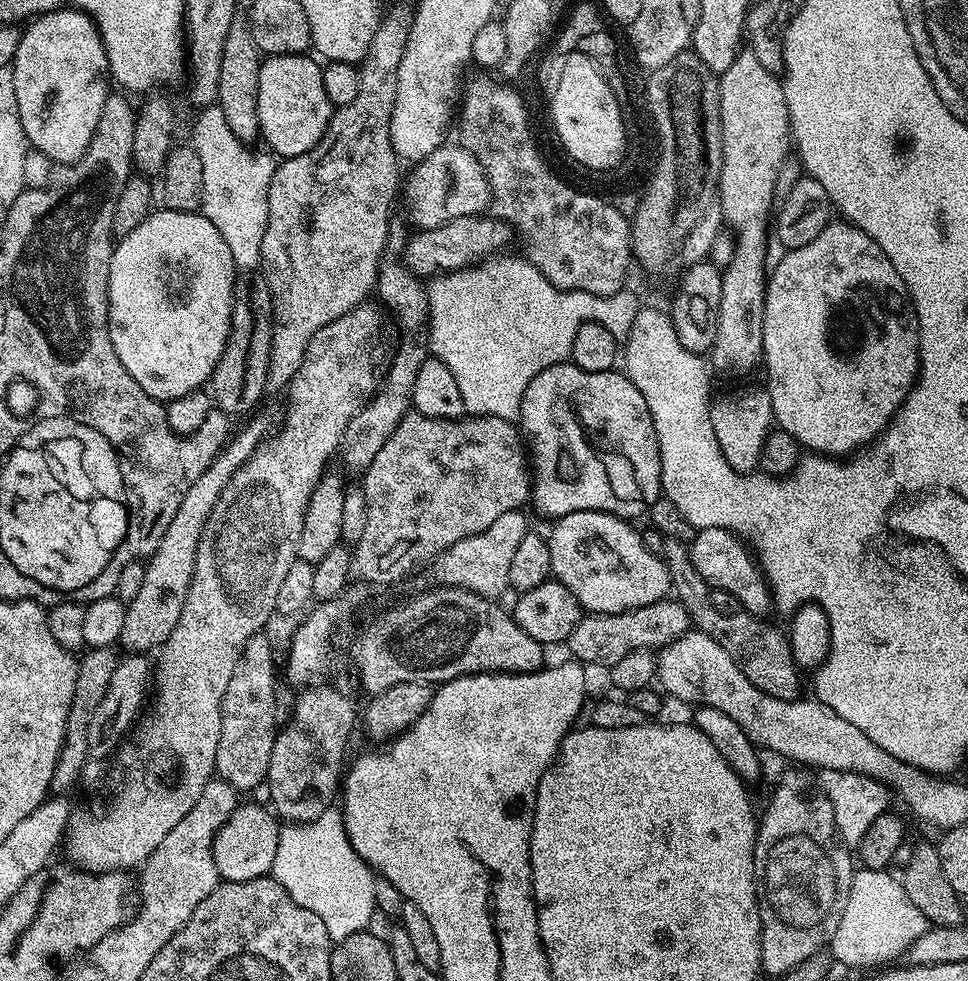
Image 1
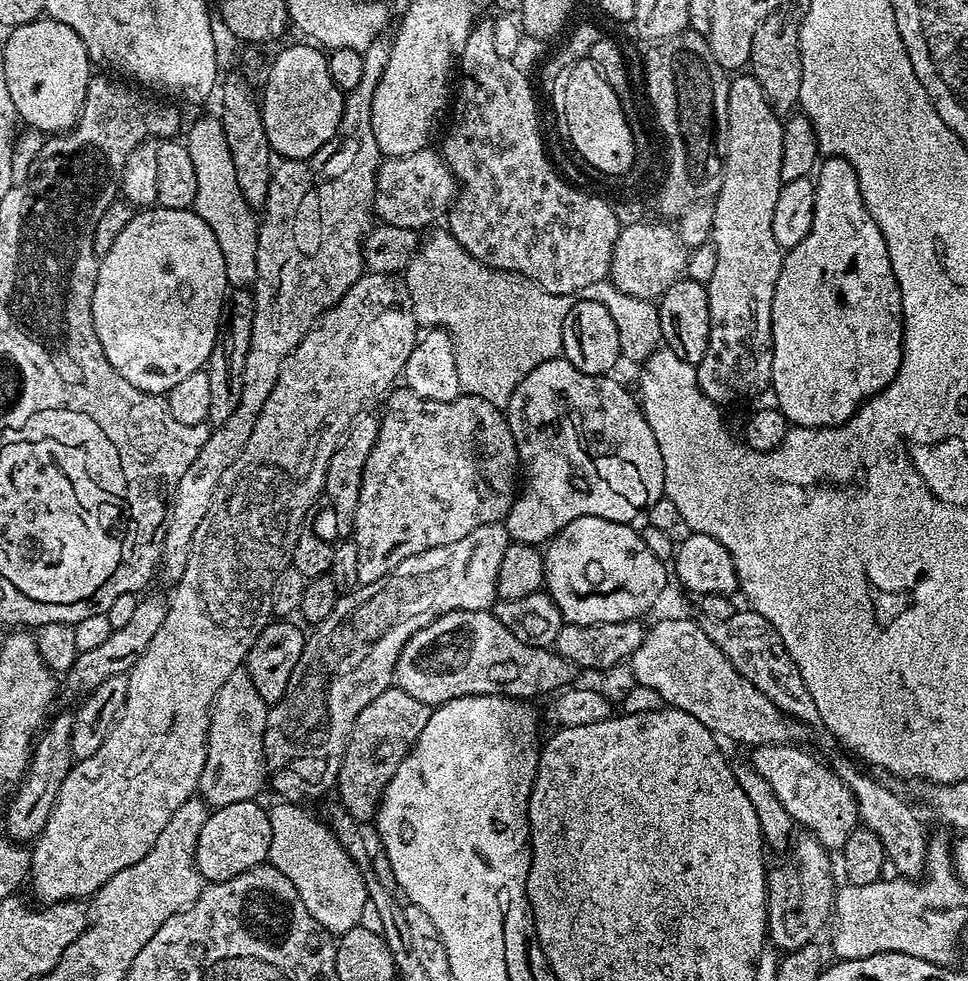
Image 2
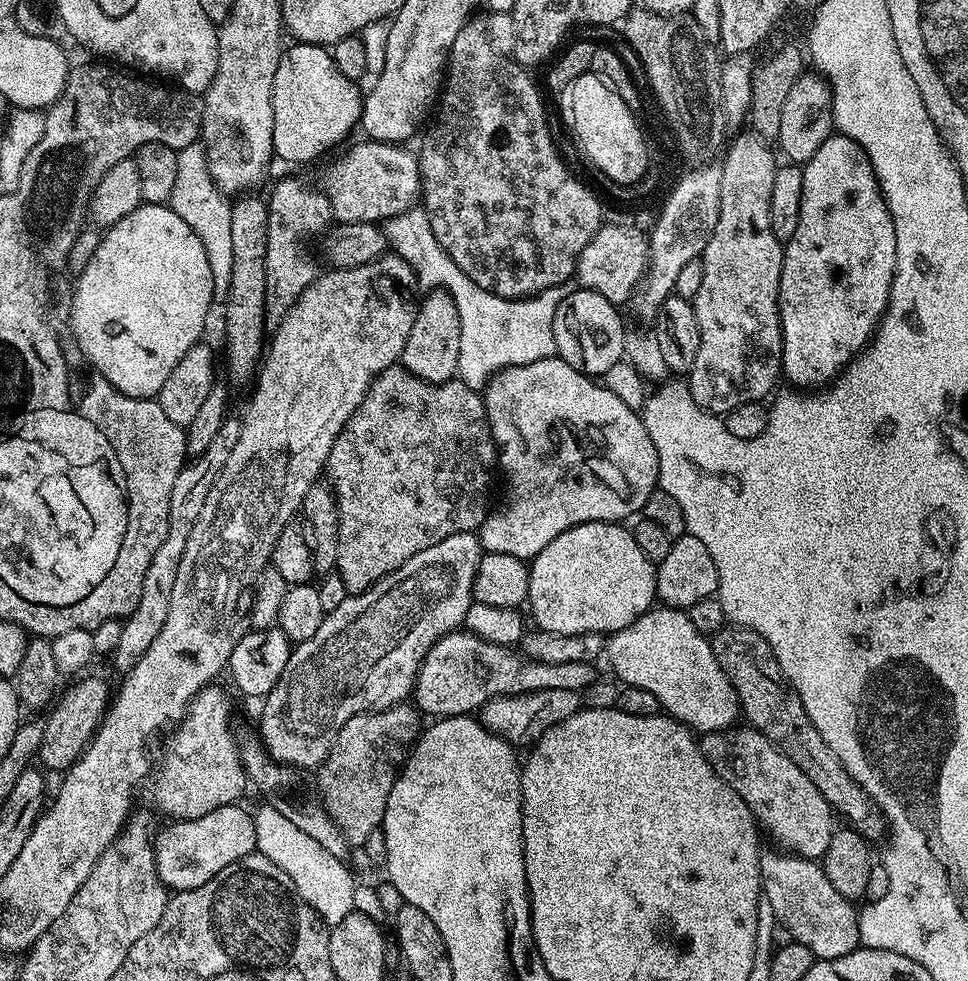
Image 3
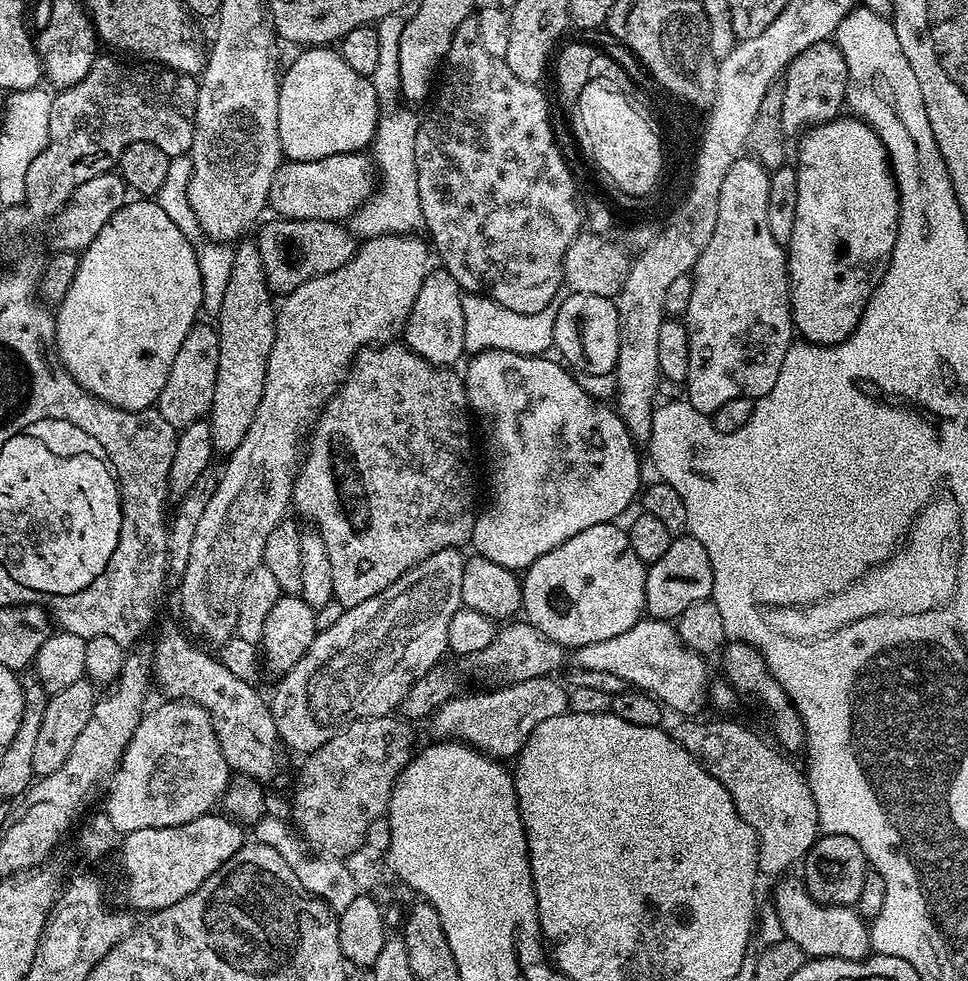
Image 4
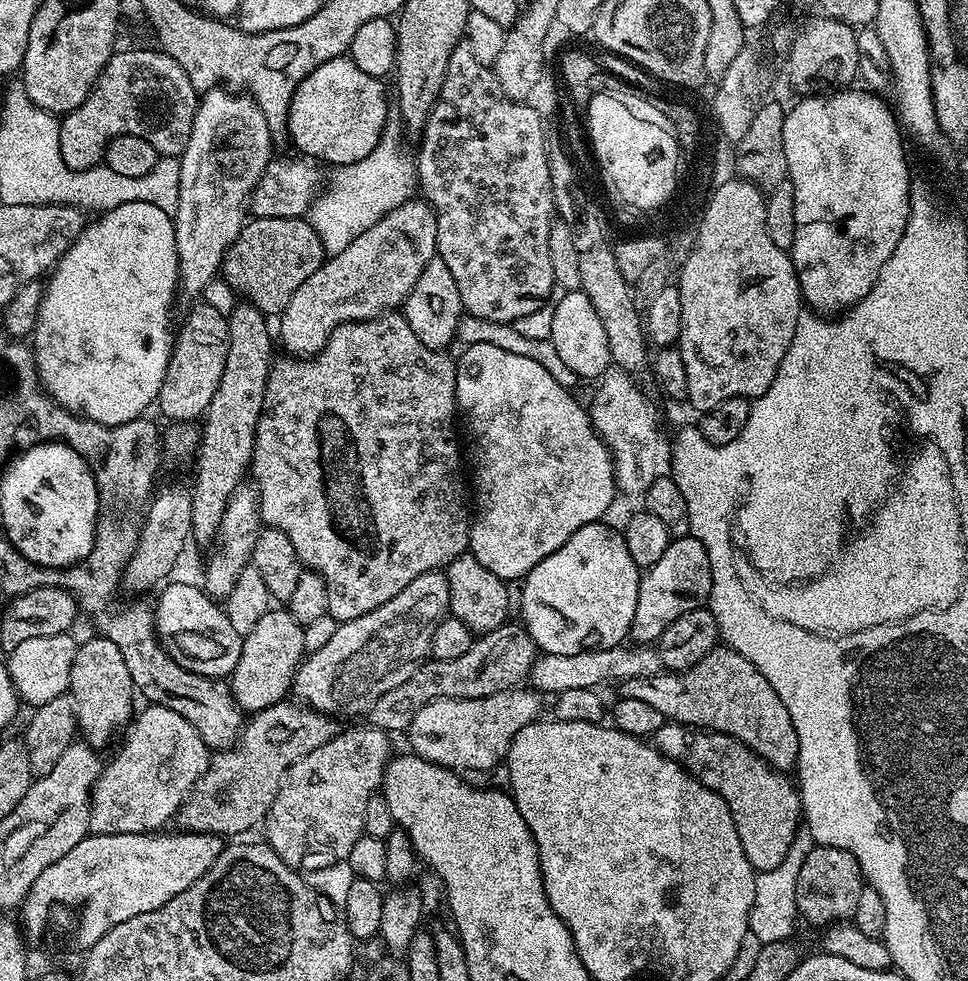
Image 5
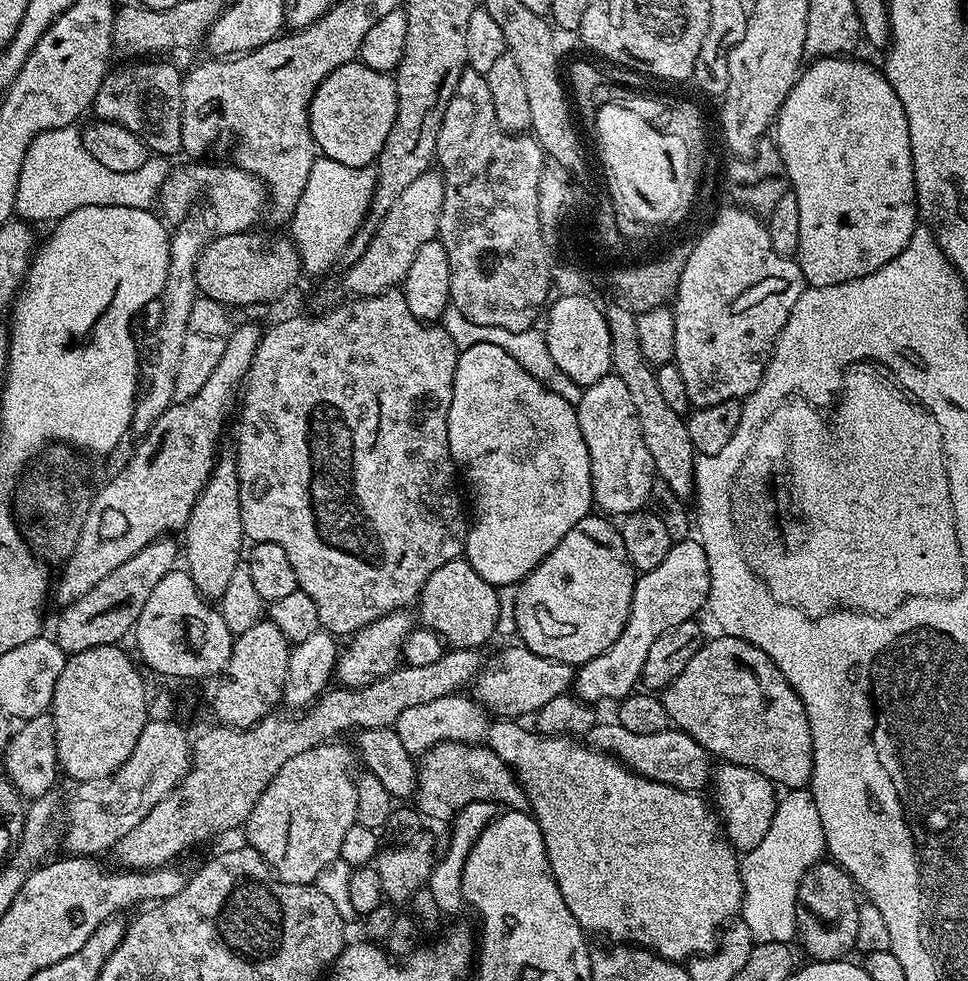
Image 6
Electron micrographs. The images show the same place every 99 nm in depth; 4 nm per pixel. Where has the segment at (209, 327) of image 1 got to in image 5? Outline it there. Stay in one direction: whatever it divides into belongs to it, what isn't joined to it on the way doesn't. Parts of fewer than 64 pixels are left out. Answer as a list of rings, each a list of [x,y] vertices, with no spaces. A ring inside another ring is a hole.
[[[126,202],[126,206],[118,206],[114,210],[97,215],[93,220],[96,220],[93,224],[92,221],[85,223],[84,232],[73,242],[70,250],[66,250],[64,257],[57,262],[47,277],[42,306],[36,319],[36,328],[30,337],[30,347],[36,358],[36,370],[40,374],[41,385],[57,404],[62,405],[68,412],[83,416],[85,420],[93,420],[113,428],[131,420],[141,419],[147,413],[144,411],[156,404],[156,395],[162,386],[162,378],[166,378],[174,343],[172,299],[178,296],[180,283],[176,226],[169,212],[158,210],[158,206],[150,206],[150,202]]]

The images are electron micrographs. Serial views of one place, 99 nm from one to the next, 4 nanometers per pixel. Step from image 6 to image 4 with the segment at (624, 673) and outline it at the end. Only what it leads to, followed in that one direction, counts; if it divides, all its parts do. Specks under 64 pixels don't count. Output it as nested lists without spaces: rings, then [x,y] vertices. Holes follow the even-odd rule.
[[[685,534],[675,537],[670,550],[666,550],[666,554],[662,554],[662,558],[658,558],[658,562],[647,565],[647,569],[648,577],[646,578],[644,606],[649,617],[669,622],[675,621],[682,614],[682,610],[686,610],[686,606],[690,606],[699,600],[707,600],[712,595],[710,558],[706,554],[706,546],[702,546],[702,542],[698,542],[693,536]]]

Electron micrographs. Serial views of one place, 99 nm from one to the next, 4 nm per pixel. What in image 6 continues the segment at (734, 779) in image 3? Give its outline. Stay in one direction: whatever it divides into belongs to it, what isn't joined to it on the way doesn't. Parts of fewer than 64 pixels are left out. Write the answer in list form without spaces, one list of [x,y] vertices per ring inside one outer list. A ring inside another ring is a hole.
[[[597,722],[594,730],[588,732],[587,743],[600,752],[615,756],[633,772],[654,782],[697,794],[703,793],[709,787],[714,771],[713,757],[697,740],[690,738],[688,732],[681,732],[679,728],[670,726],[658,734],[634,734],[619,722],[611,723]]]

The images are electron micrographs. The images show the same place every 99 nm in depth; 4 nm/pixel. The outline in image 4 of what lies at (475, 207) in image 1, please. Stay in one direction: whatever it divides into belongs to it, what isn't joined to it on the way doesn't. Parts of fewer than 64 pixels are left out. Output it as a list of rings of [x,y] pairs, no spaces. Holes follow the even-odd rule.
[[[351,152],[350,154],[334,154],[326,158],[318,158],[317,160],[288,160],[281,163],[279,170],[274,174],[274,182],[270,182],[270,194],[268,195],[268,202],[273,212],[277,217],[286,220],[335,220],[337,222],[344,222],[351,218],[362,205],[372,197],[374,189],[378,184],[378,173],[374,167],[373,161],[369,159],[364,152]]]

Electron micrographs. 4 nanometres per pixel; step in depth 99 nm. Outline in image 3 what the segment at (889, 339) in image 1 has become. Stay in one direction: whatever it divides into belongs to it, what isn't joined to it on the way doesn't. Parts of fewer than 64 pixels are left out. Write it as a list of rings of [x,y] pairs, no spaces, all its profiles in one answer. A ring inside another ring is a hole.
[[[828,136],[822,146],[814,150],[814,158],[803,165],[802,171],[798,226],[783,245],[780,329],[784,352],[780,363],[783,379],[792,383],[789,385],[812,390],[835,380],[873,339],[888,304],[888,291],[892,289],[892,275],[896,272],[896,235],[872,163],[849,136]]]

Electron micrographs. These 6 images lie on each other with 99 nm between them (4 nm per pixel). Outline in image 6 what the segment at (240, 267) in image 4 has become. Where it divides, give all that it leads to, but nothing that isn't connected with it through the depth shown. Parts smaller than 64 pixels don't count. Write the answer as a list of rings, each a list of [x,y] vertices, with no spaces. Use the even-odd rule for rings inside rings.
[[[221,455],[217,459],[202,494],[198,494],[198,502],[194,502],[194,510],[190,510],[190,518],[182,529],[183,536],[182,560],[188,563],[184,564],[194,586],[205,601],[219,601],[220,596],[226,594],[226,586],[234,570],[238,570],[246,548],[235,455]]]

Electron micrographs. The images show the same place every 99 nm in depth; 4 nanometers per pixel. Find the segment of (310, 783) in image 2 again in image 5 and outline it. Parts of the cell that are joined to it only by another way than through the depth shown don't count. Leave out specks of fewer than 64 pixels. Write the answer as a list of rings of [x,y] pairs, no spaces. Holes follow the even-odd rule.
[[[437,570],[427,572],[406,590],[398,590],[390,602],[382,602],[378,610],[370,610],[370,614],[362,614],[362,618],[354,618],[337,623],[330,642],[321,648],[313,648],[305,655],[301,665],[296,669],[296,677],[292,680],[292,692],[299,703],[309,707],[314,712],[333,718],[340,716],[356,716],[359,712],[367,713],[376,705],[378,698],[386,694],[386,690],[394,690],[394,686],[402,686],[414,670],[418,670],[432,651],[434,630],[449,615],[450,586],[447,575]]]

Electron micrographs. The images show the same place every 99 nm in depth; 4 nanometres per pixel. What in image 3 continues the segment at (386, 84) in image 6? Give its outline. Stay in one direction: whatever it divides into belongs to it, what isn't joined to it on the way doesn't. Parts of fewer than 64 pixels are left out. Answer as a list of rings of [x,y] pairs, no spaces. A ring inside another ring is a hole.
[[[292,42],[280,54],[278,70],[274,70],[274,90],[272,105],[274,106],[274,138],[272,150],[277,157],[289,160],[292,164],[308,164],[316,160],[327,148],[340,144],[360,122],[362,107],[362,88],[355,80],[346,78],[338,66],[334,66],[331,51],[319,44]]]

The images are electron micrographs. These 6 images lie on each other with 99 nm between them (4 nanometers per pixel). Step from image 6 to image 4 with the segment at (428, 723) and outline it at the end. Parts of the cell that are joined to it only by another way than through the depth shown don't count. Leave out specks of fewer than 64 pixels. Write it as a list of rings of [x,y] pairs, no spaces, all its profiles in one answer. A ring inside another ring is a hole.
[[[539,676],[519,682],[508,682],[505,688],[493,692],[480,692],[477,696],[457,694],[431,717],[432,728],[440,738],[455,738],[467,742],[493,758],[515,757],[524,748],[524,743],[534,734],[546,718],[558,718],[569,711],[569,689],[563,688],[552,676]]]

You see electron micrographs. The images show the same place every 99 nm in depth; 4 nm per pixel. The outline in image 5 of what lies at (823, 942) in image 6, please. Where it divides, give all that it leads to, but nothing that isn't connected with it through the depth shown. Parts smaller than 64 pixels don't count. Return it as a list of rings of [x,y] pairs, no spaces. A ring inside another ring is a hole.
[[[825,844],[813,846],[802,862],[802,870],[798,870],[796,910],[799,919],[809,920],[812,924],[820,924],[819,926],[851,921],[865,886],[866,881],[860,873],[858,858],[854,858],[852,852]]]

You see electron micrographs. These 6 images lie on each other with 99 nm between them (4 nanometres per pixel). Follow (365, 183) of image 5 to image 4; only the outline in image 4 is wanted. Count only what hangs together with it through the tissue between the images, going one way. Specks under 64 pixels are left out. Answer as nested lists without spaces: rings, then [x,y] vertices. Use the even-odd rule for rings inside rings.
[[[400,14],[384,16],[375,25],[378,34],[378,63],[374,74],[370,77],[374,86],[374,94],[380,101],[380,120],[376,124],[376,137],[370,145],[370,156],[378,173],[378,187],[373,191],[372,197],[350,218],[350,231],[353,236],[372,240],[375,236],[403,236],[415,233],[424,228],[422,206],[418,202],[418,170],[414,162],[414,142],[418,142],[418,130],[421,117],[415,116],[408,108],[395,108],[392,103],[401,99],[400,75],[398,74],[398,45],[402,43],[402,30],[405,17]]]

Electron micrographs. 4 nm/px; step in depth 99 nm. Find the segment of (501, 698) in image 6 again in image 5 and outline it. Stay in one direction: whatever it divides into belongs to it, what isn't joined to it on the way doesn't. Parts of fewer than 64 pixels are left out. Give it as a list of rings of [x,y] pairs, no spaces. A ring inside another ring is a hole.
[[[621,646],[619,648],[597,647],[578,654],[540,654],[537,655],[530,684],[541,694],[555,694],[562,690],[582,690],[583,688],[599,689],[607,680],[619,682],[638,678],[639,676],[655,676],[661,671],[660,654],[652,646]]]

